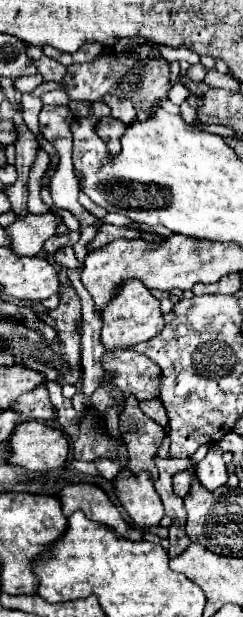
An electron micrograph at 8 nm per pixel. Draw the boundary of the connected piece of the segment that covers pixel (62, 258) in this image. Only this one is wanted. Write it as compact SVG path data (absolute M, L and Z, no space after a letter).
M60 248L58 252L54 252L54 262L62 268L80 268L80 262L76 260L72 248Z

